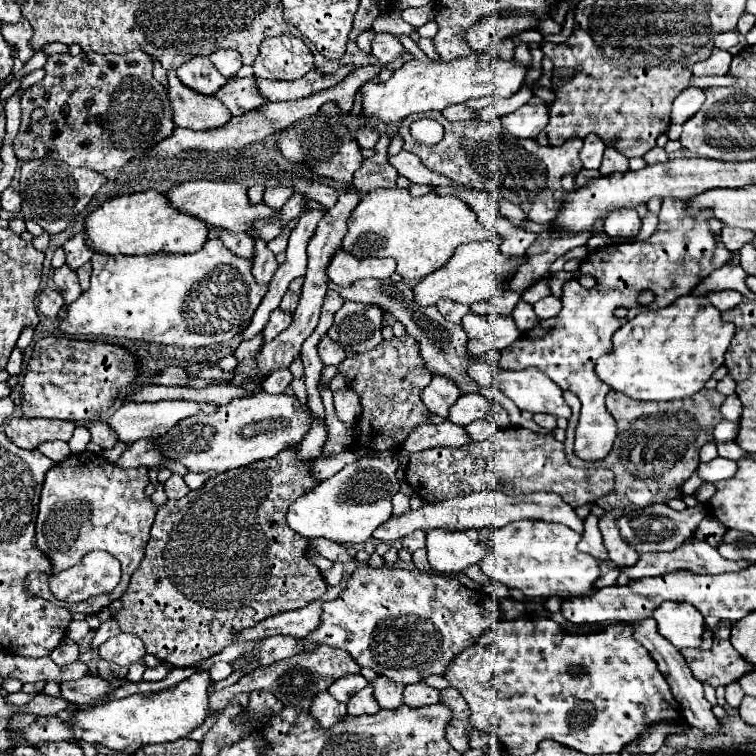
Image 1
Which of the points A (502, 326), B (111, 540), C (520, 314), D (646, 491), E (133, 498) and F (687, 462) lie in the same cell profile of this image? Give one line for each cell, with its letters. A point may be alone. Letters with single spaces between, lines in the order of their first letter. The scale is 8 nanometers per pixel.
A
B E
C
D F

